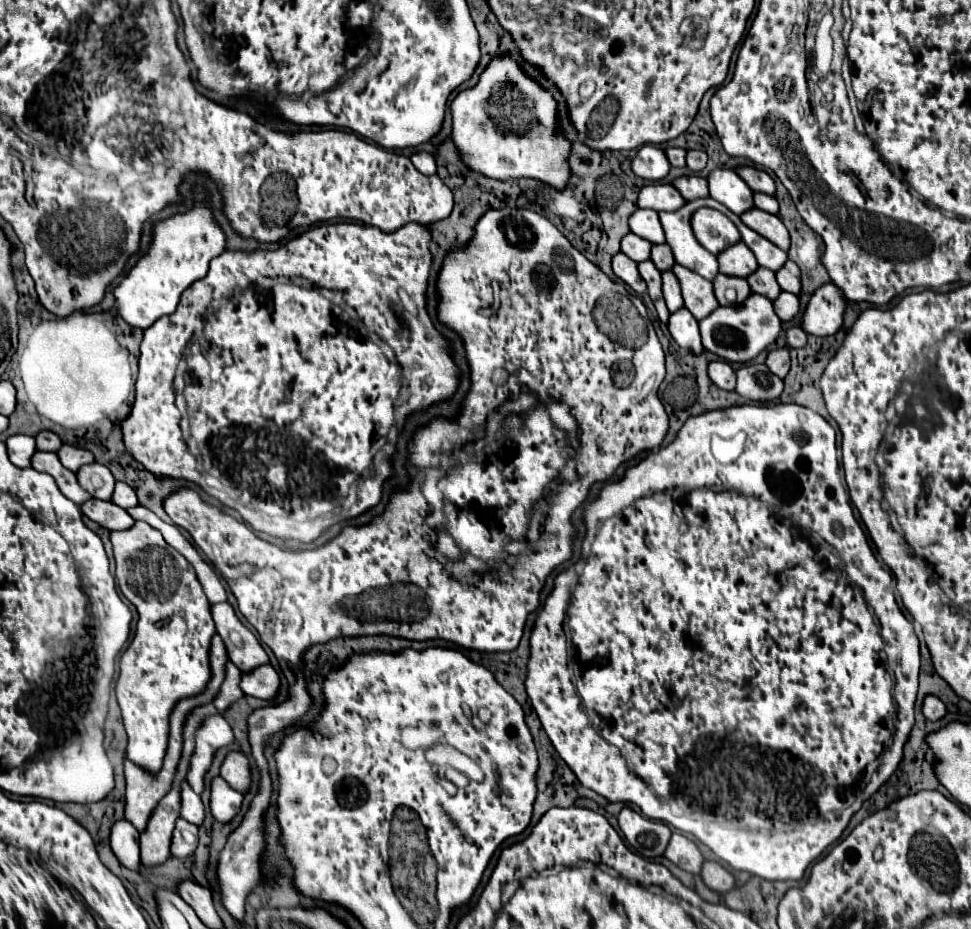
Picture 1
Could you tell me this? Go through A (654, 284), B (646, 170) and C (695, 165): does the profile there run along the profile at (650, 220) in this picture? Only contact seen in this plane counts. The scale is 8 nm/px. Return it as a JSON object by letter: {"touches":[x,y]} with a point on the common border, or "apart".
{"A":"apart","B":"apart","C":"apart"}

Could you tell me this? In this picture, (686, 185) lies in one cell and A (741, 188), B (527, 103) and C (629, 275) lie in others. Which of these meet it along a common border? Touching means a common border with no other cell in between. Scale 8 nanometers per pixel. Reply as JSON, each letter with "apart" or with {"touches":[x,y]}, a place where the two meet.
{"A":{"touches":[708,187]},"B":"apart","C":"apart"}

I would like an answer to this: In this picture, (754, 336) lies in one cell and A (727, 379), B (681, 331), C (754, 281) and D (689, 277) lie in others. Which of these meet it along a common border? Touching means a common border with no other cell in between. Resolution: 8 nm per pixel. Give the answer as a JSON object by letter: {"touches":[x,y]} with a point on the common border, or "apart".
{"A":{"touches":[722,359]},"B":{"touches":[700,336]},"C":{"touches":[762,295]},"D":{"touches":[708,314]}}

